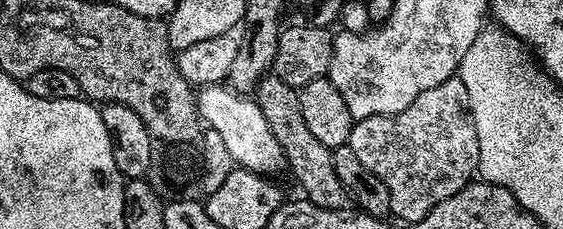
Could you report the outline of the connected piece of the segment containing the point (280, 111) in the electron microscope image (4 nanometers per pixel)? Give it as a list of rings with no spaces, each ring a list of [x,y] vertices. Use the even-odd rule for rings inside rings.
[[[267,73],[258,81],[256,87],[256,101],[276,138],[277,144],[283,150],[285,165],[292,177],[298,181],[303,190],[305,201],[316,204],[320,208],[345,211],[351,205],[352,199],[347,194],[344,184],[340,184],[340,176],[336,176],[333,153],[304,125],[304,116],[300,112],[298,90],[284,84],[274,73]]]

